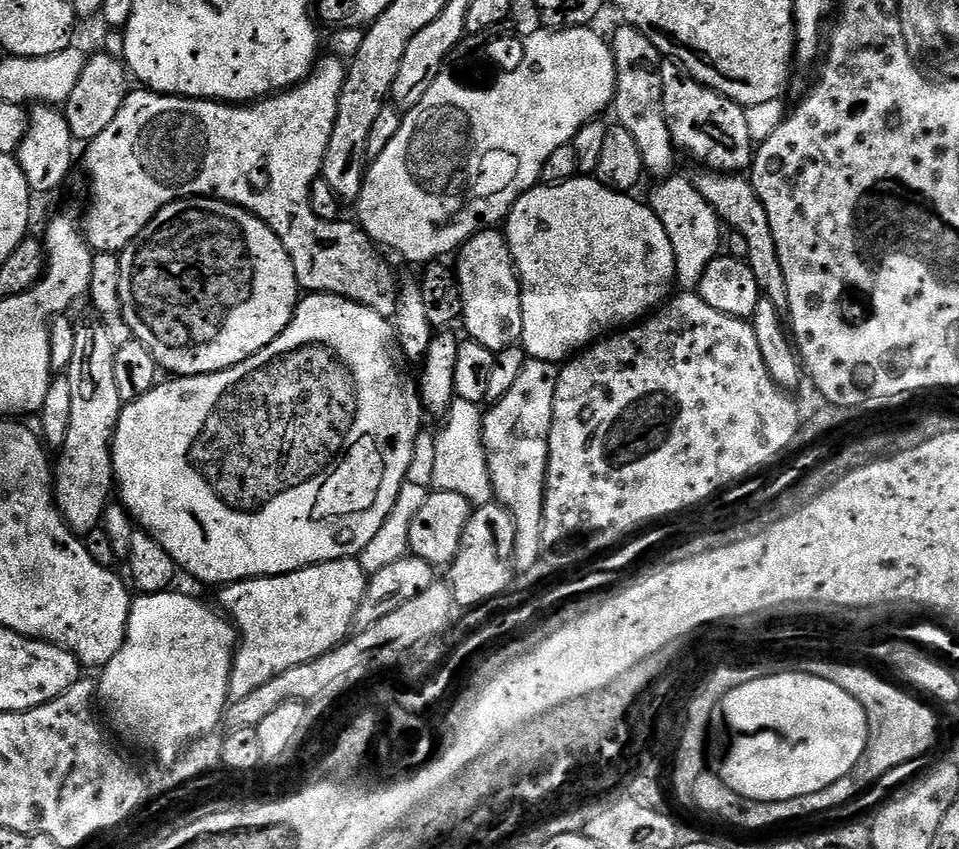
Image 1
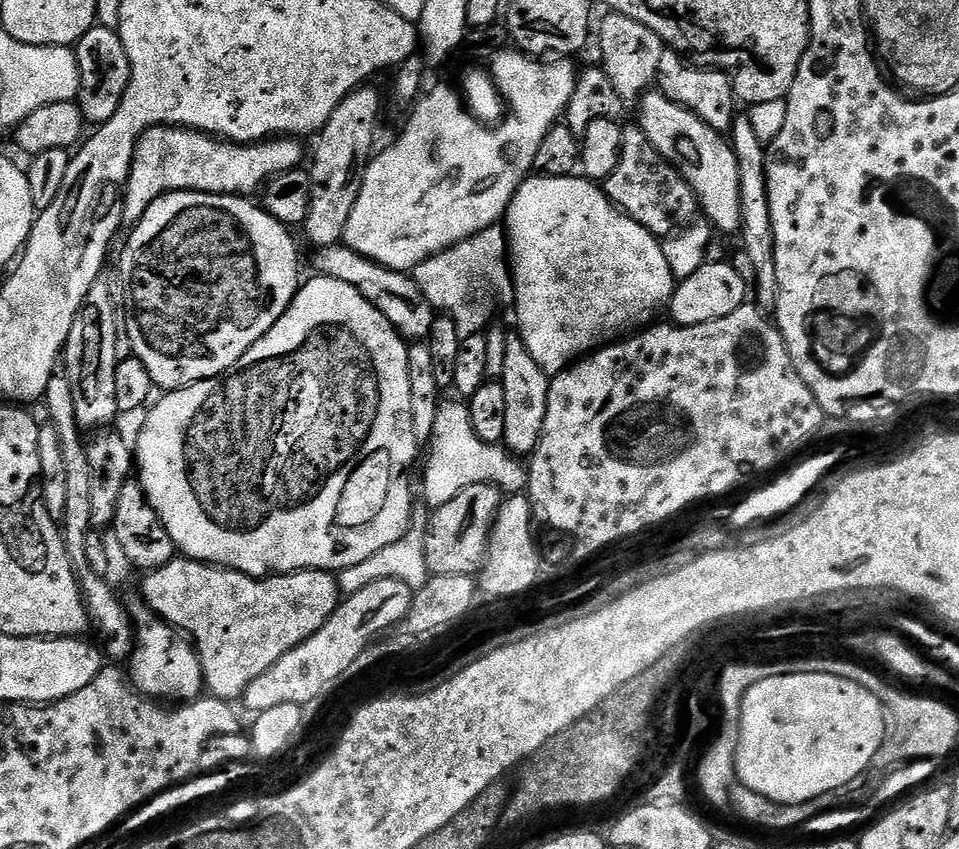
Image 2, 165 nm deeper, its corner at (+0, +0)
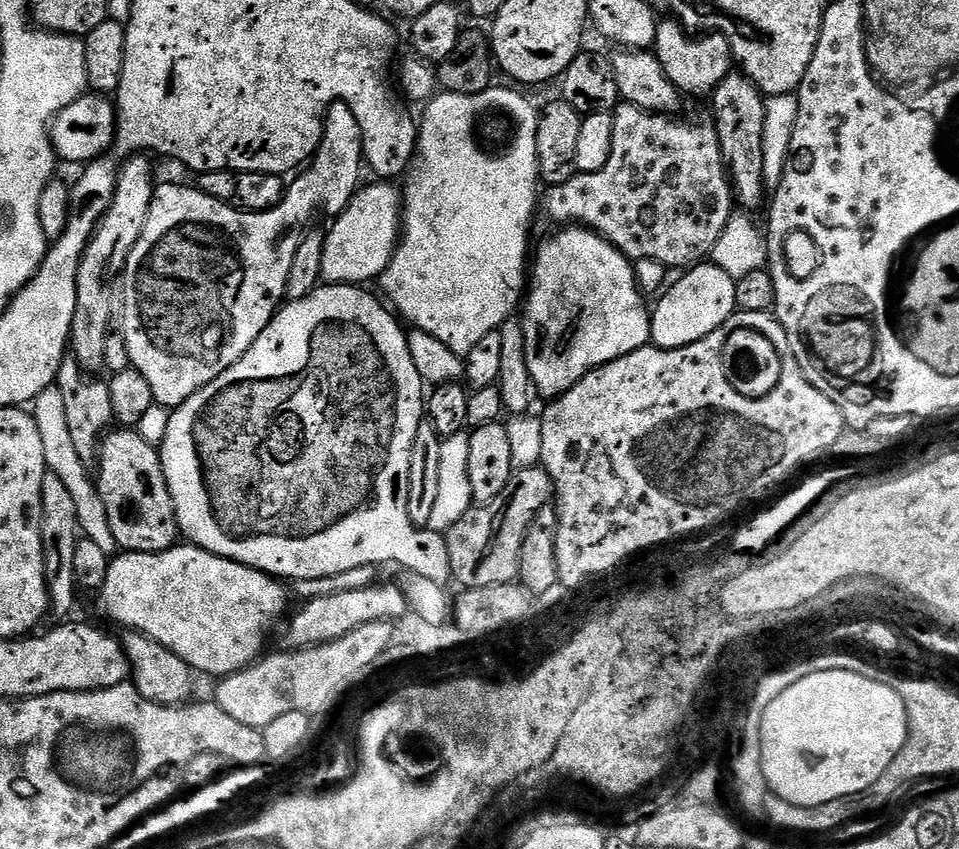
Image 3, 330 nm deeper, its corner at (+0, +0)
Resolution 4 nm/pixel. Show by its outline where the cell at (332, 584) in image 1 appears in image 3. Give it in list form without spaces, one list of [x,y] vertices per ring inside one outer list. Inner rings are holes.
[[[188,542],[182,544],[164,552],[124,552],[117,560],[115,557],[108,565],[106,582],[98,589],[101,606],[128,630],[141,632],[169,648],[197,673],[205,672],[218,678],[248,667],[259,655],[260,632],[268,620],[288,604],[285,585],[255,568],[239,564],[237,560],[216,556]]]

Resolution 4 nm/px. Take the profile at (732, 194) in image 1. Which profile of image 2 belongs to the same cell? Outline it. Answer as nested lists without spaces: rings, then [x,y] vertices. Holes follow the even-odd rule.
[[[649,90],[640,97],[638,127],[646,134],[650,146],[662,154],[686,178],[696,192],[699,211],[709,224],[724,232],[739,233],[742,222],[742,178],[738,178],[738,158],[731,139],[725,133],[706,126],[698,114],[686,106],[666,98],[658,90]]]

